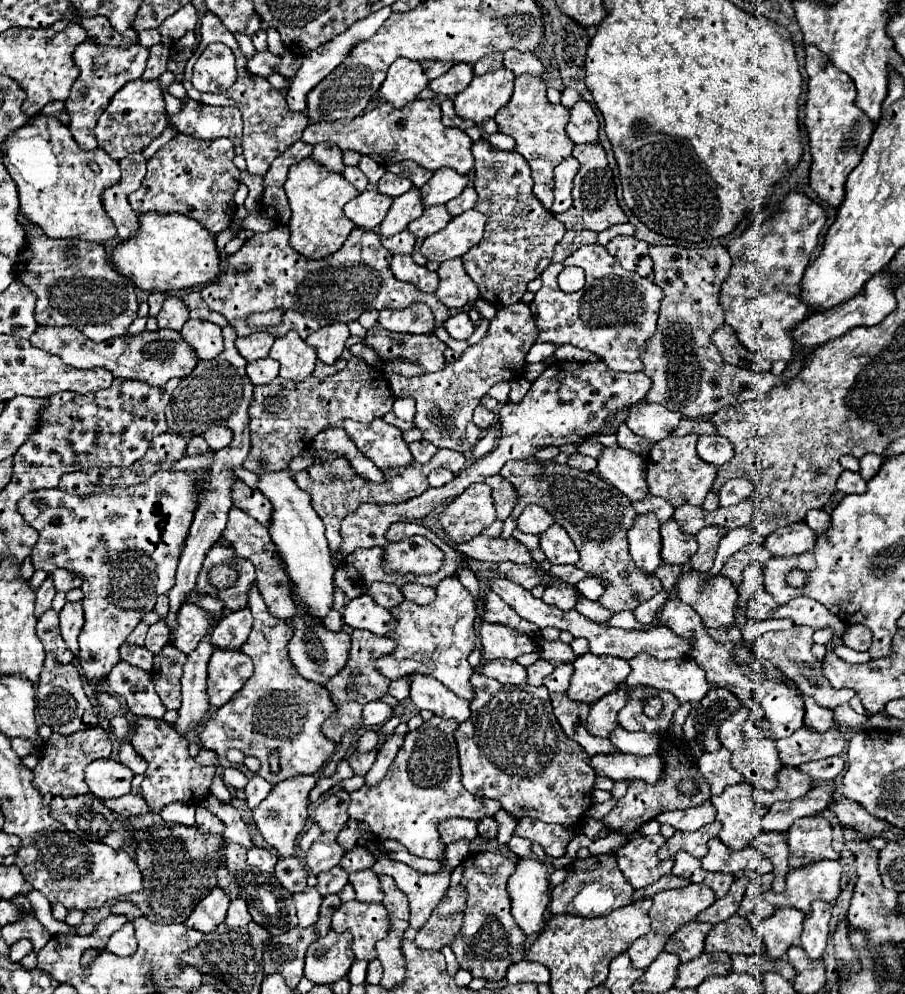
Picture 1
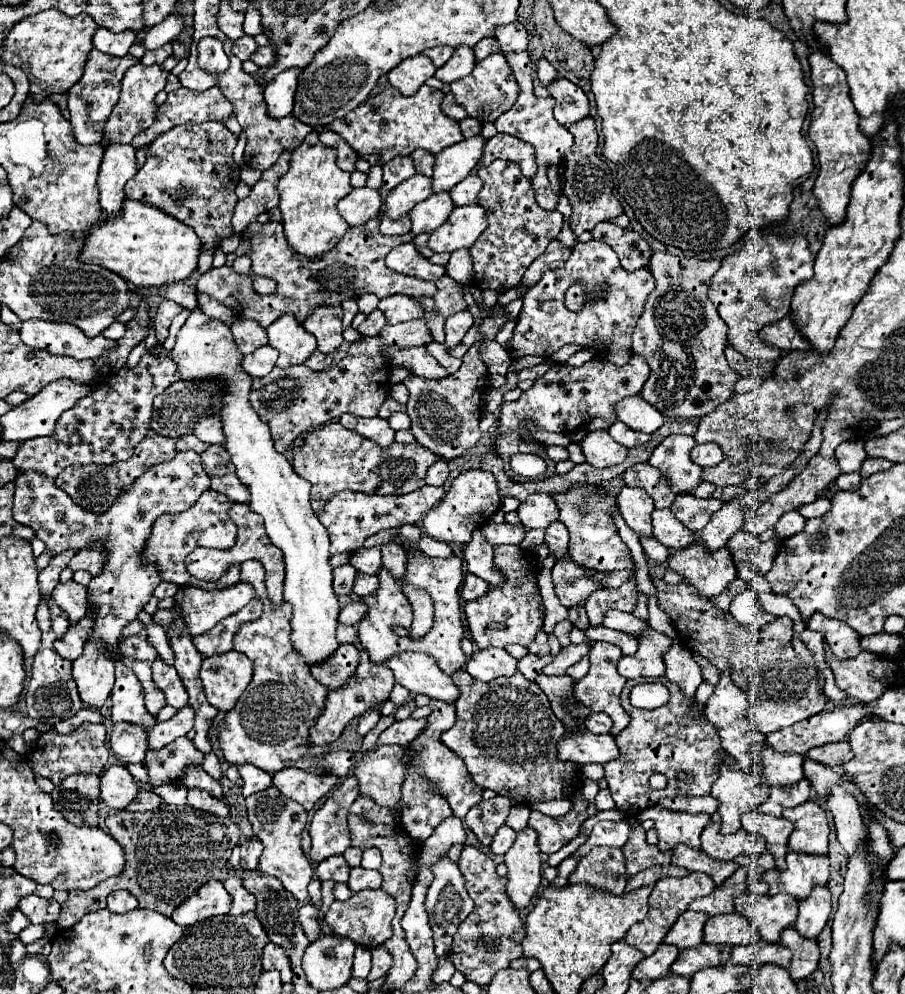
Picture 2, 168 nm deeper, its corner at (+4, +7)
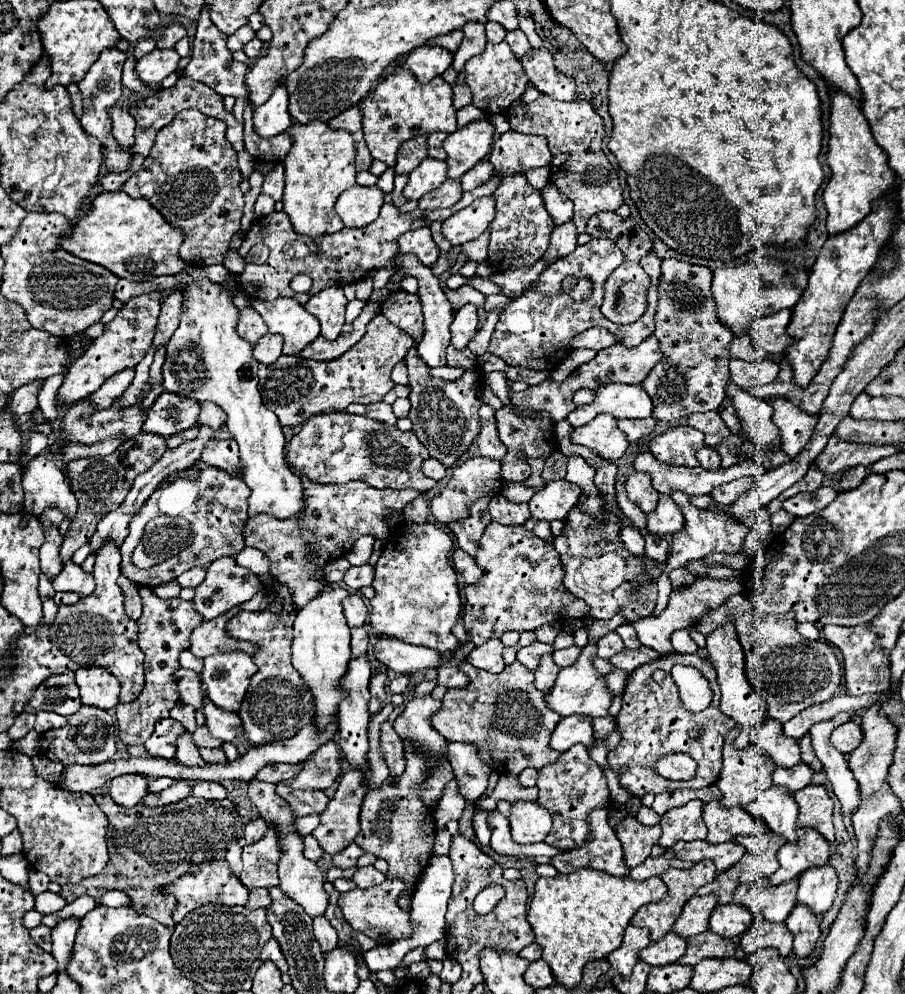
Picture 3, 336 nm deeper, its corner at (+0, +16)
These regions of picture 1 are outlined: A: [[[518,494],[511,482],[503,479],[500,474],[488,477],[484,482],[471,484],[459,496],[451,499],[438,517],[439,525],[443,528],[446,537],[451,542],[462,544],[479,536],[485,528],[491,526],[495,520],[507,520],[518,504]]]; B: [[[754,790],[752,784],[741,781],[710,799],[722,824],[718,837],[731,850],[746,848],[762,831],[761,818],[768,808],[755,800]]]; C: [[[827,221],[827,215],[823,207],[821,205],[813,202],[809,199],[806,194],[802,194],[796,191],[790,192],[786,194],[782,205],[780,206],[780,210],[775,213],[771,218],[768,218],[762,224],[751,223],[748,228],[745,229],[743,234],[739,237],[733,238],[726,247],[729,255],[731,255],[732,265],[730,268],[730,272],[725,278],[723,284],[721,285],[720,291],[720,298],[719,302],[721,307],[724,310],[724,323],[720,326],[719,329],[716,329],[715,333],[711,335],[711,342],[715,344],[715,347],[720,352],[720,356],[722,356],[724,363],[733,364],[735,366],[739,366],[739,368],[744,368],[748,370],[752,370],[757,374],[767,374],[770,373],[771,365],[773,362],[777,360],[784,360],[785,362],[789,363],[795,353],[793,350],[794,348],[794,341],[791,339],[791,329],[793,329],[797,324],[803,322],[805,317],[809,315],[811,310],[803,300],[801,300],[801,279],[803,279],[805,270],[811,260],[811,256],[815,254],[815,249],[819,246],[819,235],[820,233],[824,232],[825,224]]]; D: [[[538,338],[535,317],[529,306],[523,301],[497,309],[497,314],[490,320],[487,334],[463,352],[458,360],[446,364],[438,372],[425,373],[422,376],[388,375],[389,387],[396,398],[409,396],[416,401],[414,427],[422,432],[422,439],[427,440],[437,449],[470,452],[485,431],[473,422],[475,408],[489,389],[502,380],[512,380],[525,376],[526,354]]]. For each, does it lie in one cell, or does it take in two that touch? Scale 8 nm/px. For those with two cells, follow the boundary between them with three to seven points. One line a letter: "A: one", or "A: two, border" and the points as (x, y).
A: two, border (483, 482), (491, 489), (491, 497), (497, 518)
B: one
C: two, border (723, 323), (732, 329), (736, 339), (749, 351), (762, 355), (771, 363)
D: one

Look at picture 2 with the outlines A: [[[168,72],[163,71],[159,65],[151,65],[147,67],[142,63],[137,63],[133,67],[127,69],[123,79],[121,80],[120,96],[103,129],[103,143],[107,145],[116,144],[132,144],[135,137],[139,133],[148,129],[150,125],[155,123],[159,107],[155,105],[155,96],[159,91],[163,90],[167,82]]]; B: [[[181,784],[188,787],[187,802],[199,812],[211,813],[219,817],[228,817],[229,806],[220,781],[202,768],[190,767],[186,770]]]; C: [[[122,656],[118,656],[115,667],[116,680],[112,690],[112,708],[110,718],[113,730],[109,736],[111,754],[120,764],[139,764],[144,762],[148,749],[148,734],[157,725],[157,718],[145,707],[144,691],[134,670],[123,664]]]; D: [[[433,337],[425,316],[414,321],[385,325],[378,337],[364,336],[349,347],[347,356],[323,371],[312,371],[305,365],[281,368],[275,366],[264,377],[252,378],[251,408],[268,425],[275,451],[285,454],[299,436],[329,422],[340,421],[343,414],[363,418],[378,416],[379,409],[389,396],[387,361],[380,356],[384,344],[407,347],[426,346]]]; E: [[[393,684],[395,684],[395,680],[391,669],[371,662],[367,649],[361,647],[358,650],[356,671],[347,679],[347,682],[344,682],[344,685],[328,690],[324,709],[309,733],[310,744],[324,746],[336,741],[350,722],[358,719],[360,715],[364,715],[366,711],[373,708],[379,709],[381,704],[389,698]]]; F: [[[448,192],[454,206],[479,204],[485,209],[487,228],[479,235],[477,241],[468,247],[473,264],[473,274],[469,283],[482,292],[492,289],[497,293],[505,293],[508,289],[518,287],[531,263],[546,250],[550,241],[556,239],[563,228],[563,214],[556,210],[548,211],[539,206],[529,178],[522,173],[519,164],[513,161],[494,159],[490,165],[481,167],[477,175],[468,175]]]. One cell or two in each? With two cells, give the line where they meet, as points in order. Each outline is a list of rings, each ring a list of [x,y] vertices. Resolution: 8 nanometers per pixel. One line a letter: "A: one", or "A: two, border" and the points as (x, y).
A: one
B: two, border (188, 789), (199, 788), (211, 797), (224, 803)
C: two, border (115, 724), (118, 721), (137, 724), (148, 733)
D: one
E: one
F: two, border (476, 175), (482, 182), (477, 194), (478, 203)

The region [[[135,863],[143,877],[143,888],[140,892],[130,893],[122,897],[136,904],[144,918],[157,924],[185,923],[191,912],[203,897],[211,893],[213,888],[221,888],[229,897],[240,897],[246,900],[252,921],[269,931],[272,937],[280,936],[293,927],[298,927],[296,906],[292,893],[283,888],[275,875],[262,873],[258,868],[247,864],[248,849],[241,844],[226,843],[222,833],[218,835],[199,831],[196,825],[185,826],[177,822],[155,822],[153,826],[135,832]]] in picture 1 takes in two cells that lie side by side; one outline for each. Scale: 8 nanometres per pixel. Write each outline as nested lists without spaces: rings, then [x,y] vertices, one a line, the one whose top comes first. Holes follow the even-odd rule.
[[[155,822],[153,826],[135,832],[135,863],[143,877],[143,888],[140,892],[122,897],[136,904],[144,918],[157,924],[185,923],[191,912],[203,897],[217,887],[218,871],[224,862],[222,850],[226,841],[222,833],[218,835],[199,831],[196,825],[185,826],[177,822]]]
[[[226,843],[222,855],[224,862],[217,873],[217,887],[225,891],[231,898],[245,899],[252,921],[269,931],[272,937],[280,936],[291,928],[298,927],[298,916],[292,893],[283,888],[280,882],[275,879],[275,875],[267,875],[258,868],[247,864],[248,849],[245,849],[241,844]]]

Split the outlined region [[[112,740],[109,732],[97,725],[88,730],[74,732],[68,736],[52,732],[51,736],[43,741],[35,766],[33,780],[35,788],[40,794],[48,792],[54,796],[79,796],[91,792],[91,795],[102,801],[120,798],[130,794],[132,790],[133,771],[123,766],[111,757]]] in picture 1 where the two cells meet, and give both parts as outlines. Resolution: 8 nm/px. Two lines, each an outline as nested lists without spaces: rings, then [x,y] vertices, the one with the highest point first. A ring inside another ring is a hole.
[[[97,725],[88,730],[74,732],[68,736],[52,732],[51,736],[43,741],[38,755],[38,763],[35,766],[33,780],[35,788],[40,794],[48,792],[54,796],[79,796],[89,792],[87,781],[85,781],[85,770],[87,765],[92,764],[94,760],[109,759],[112,751],[112,740],[109,738],[109,732],[106,732],[101,726]]]
[[[113,758],[94,760],[85,770],[85,781],[91,795],[102,801],[130,794],[133,777],[132,770]]]

